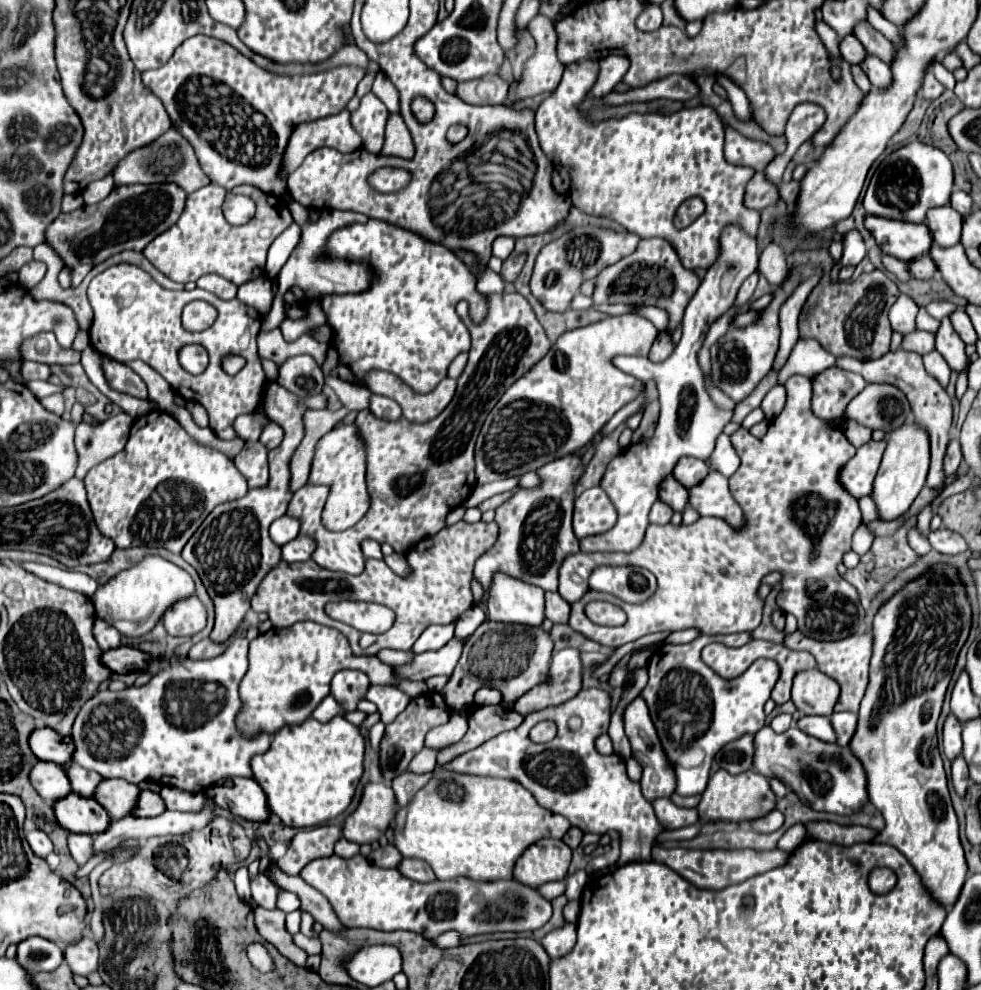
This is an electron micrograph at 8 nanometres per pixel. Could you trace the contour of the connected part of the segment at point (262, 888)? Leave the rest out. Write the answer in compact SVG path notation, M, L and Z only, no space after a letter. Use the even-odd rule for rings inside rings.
M258 874L256 878L252 878L250 888L252 888L252 900L256 902L256 906L268 908L268 910L276 908L278 888L274 888L274 884L270 884L270 880L264 874Z

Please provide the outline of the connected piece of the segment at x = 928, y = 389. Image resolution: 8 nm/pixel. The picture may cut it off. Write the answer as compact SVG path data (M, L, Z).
M896 350L890 352L878 360L858 360L858 358L836 358L836 366L850 370L850 372L858 372L862 374L868 382L878 382L878 384L894 384L898 386L906 396L908 402L912 406L912 414L914 414L914 422L920 424L922 428L926 428L928 436L930 436L930 452L932 452L932 462L930 462L930 472L928 472L928 480L926 486L936 490L936 494L942 492L946 474L942 468L944 462L944 454L946 454L946 446L948 446L948 430L952 424L952 398L946 394L946 390L938 384L938 380L934 380L922 366L922 356L914 354L914 352L906 352L906 350Z

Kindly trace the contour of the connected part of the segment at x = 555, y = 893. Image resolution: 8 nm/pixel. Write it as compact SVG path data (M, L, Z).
M564 880L548 882L548 884L542 884L540 890L542 890L544 896L548 896L548 900L554 900L554 898L558 898L558 896L562 896L566 892L566 882Z

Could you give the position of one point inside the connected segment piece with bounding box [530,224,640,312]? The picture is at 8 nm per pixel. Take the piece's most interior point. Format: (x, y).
(583, 252)

